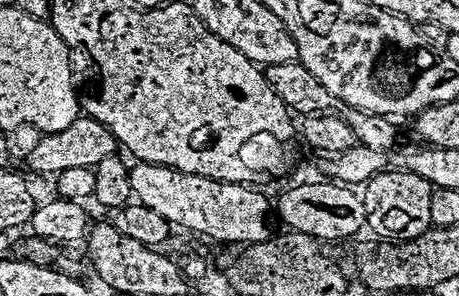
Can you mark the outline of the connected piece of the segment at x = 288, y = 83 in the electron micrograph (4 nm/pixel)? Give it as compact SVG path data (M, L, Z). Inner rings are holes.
M299 61L292 63L269 64L265 67L266 81L281 100L286 104L289 111L300 113L300 116L321 115L331 111L330 106L334 106L333 111L341 115L342 119L348 122L352 128L355 141L368 146L370 150L389 153L397 140L397 124L387 116L372 115L366 111L358 111L355 108L345 107L342 100L335 100L334 96L323 86L318 78Z

